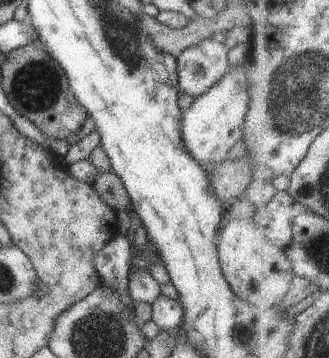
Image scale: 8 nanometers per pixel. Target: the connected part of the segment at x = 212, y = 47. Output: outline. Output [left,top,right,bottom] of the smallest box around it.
[175,37,229,98]

